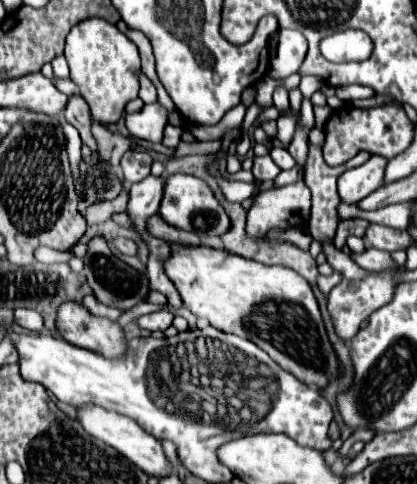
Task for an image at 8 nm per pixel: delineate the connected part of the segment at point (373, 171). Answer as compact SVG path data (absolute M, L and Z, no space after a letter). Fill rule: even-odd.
M370 156L370 160L358 168L346 170L338 178L338 194L346 204L356 204L370 192L380 188L384 178L384 168L388 160L382 156Z

